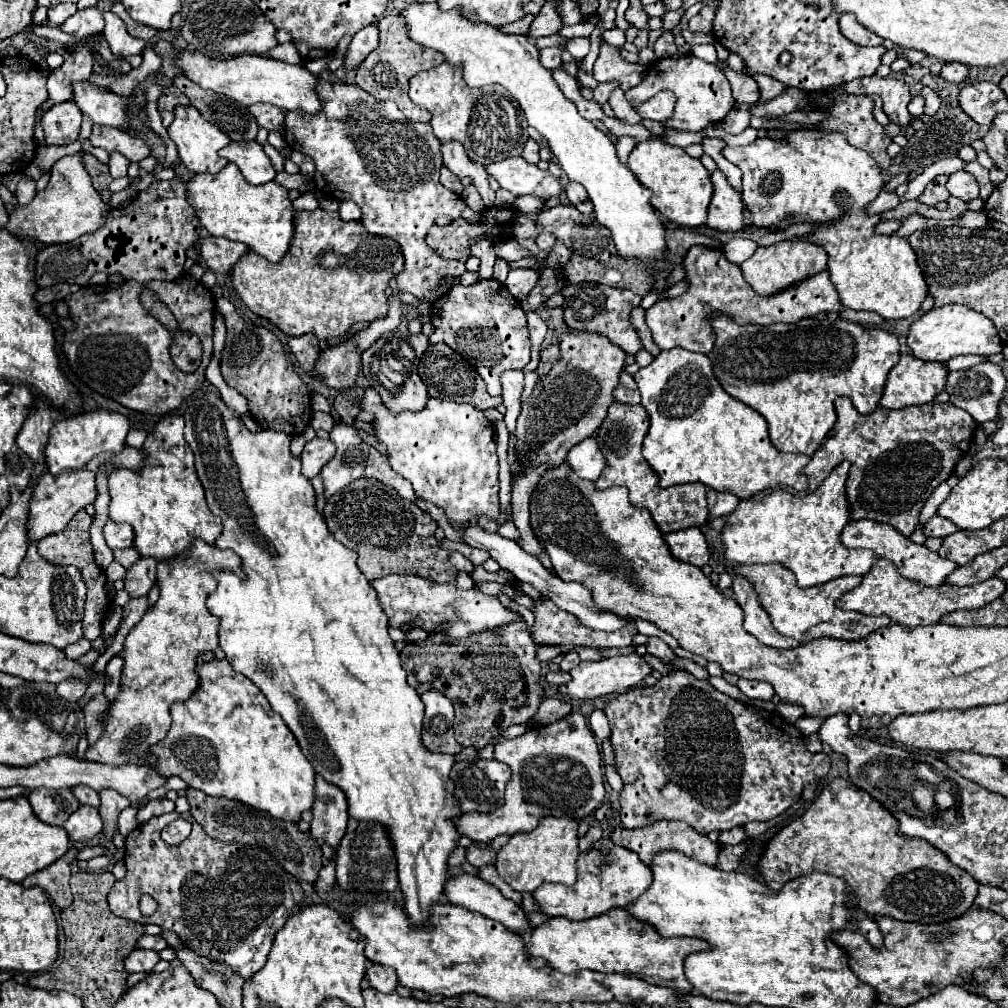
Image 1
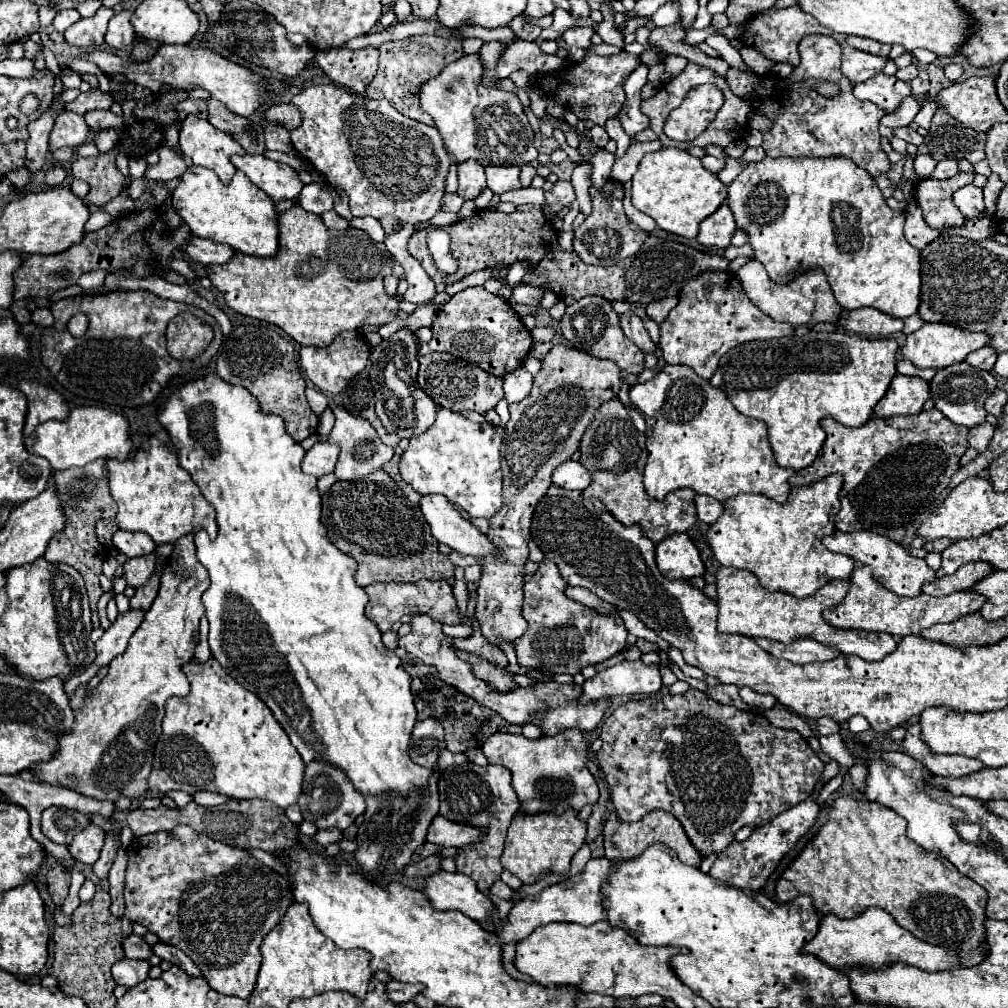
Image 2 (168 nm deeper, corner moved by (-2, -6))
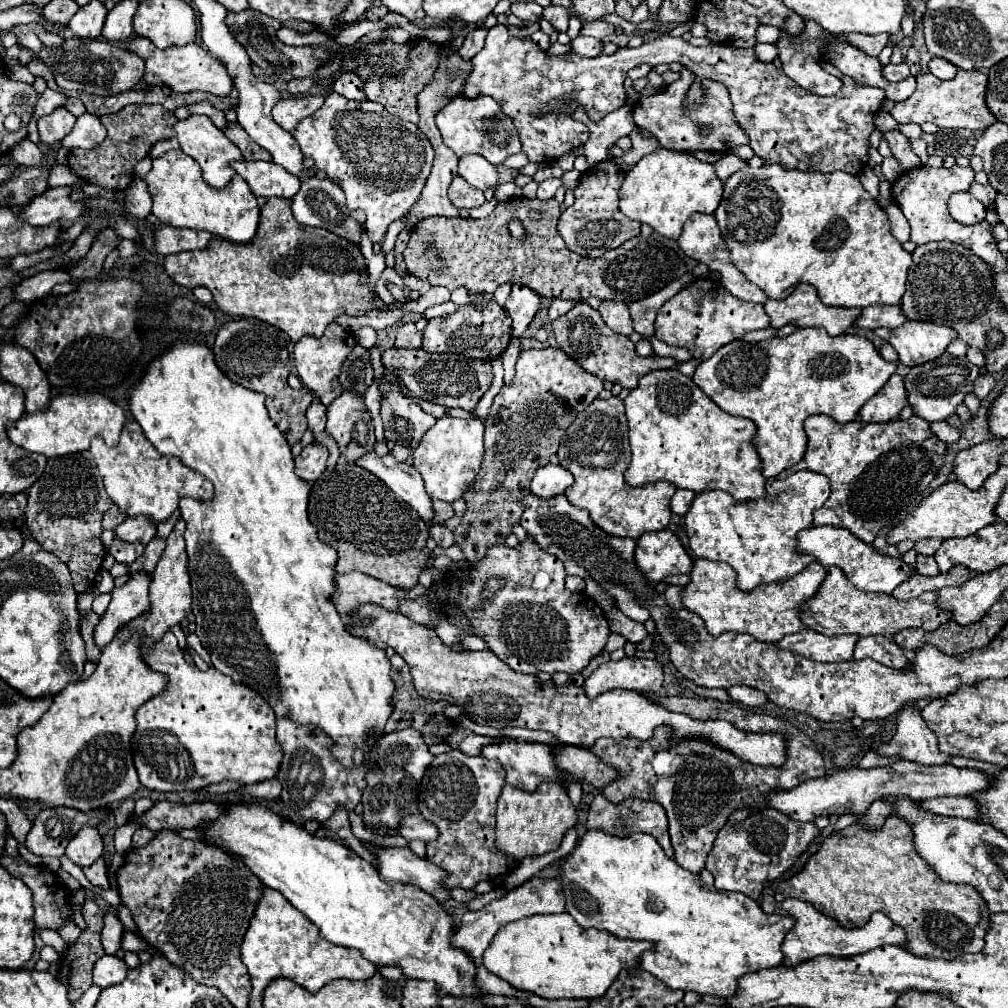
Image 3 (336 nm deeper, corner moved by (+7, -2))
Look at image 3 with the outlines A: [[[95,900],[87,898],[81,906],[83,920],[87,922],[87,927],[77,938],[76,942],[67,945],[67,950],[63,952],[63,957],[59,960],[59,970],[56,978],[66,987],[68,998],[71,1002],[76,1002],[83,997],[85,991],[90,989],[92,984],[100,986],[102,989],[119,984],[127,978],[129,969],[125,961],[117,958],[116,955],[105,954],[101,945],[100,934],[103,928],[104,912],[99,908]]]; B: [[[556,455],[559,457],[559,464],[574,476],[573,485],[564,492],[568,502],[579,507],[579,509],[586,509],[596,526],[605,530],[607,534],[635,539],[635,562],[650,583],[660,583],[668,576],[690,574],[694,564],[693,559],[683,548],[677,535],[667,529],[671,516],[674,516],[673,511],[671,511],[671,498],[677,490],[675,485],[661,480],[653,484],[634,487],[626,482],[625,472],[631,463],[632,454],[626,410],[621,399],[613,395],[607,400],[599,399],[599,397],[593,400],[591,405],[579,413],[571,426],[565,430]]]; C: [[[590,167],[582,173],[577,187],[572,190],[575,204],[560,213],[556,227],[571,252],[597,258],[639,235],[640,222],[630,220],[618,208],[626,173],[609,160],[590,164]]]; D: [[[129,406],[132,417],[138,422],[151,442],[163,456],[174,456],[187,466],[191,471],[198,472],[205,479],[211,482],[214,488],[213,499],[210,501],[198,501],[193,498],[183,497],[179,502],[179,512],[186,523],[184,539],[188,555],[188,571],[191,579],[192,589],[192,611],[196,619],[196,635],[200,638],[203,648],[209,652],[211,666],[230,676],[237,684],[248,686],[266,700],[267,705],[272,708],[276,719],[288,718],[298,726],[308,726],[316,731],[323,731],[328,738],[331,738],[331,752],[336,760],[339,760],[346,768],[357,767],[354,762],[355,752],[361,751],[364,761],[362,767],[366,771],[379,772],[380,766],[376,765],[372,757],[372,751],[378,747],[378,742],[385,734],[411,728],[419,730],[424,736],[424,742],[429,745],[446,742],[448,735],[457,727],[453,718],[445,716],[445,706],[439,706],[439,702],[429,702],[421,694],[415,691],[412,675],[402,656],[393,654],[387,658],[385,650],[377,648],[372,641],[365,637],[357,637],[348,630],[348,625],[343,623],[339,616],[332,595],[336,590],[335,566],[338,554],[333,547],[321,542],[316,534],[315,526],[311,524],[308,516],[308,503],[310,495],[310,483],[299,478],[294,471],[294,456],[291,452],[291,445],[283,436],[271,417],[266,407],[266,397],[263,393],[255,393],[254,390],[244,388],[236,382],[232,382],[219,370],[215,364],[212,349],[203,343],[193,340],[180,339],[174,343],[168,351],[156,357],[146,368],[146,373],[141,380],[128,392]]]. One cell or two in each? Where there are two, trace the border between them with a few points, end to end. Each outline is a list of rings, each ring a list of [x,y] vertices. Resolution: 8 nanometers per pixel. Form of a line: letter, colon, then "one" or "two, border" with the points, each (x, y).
A: two, border (105, 954), (92, 967), (93, 983)
B: two, border (666, 529), (647, 531), (636, 540)
C: one
D: two, border (389, 658), (389, 675), (394, 691), (391, 694), (391, 712), (383, 726), (385, 733)

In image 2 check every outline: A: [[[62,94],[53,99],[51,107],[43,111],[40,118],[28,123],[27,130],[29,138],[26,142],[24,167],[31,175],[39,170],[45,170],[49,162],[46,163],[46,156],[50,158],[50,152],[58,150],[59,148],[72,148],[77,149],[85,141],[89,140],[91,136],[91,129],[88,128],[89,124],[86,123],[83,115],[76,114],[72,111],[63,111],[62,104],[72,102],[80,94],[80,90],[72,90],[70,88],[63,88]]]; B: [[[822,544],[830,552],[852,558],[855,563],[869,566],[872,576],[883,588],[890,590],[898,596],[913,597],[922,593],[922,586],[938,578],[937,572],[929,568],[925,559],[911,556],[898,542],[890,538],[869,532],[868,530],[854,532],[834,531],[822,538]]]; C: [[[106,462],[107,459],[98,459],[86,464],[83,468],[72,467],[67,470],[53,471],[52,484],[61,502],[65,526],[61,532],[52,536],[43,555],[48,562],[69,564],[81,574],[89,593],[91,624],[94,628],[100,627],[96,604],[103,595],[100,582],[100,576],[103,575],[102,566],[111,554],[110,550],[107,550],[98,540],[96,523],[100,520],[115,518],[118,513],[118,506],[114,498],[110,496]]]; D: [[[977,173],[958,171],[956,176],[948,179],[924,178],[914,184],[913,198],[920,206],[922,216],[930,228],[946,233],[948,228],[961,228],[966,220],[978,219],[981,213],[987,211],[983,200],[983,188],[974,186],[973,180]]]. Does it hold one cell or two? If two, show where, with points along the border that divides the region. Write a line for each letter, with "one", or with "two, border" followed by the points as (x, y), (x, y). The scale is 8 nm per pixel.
A: two, border (61, 109), (55, 116), (53, 126), (49, 131), (48, 149), (50, 151)
B: one
C: one
D: two, border (972, 183), (970, 182), (960, 187), (952, 195), (953, 203), (967, 218)

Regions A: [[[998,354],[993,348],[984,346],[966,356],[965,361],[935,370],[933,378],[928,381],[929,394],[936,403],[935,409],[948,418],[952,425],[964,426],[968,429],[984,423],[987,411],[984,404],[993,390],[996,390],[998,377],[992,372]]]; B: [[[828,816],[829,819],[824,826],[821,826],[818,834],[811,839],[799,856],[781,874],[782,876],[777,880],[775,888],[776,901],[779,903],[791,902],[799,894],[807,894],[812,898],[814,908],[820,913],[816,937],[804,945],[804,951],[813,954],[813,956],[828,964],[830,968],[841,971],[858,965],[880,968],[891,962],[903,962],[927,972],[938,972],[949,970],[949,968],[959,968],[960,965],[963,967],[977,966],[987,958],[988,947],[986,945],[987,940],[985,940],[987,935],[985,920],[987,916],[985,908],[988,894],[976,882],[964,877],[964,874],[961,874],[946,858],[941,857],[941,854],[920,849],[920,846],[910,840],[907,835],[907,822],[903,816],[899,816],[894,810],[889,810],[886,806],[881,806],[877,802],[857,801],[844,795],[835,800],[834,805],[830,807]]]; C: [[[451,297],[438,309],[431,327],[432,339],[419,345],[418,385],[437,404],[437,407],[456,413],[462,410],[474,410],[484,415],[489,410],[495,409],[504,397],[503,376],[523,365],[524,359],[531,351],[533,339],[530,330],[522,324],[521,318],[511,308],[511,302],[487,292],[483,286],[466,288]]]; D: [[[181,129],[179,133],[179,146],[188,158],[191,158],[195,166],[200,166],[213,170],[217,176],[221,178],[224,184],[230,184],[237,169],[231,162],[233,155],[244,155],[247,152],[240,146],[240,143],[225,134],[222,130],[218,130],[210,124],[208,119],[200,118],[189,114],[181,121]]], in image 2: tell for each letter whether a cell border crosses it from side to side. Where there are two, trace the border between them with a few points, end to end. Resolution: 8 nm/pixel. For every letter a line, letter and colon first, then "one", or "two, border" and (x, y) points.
A: two, border (965, 361), (977, 368), (991, 372)
B: two, border (820, 914), (850, 918), (871, 906), (880, 907), (919, 939), (956, 950), (961, 964)
C: two, border (419, 354), (426, 354), (431, 351), (446, 351), (502, 377)
D: one

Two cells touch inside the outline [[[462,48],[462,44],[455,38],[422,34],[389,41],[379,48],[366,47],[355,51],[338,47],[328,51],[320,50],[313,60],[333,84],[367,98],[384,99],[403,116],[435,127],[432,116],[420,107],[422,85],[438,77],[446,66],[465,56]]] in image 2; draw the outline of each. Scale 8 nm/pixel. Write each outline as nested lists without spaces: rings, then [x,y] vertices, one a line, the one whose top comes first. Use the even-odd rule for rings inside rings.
[[[426,34],[386,42],[379,46],[378,68],[374,79],[367,86],[365,96],[384,99],[403,116],[435,127],[432,116],[420,107],[422,85],[427,80],[438,77],[446,66],[465,56],[462,48],[462,44],[455,38]]]
[[[338,47],[317,51],[314,59],[333,84],[355,94],[365,95],[378,68],[379,48],[349,50]]]

